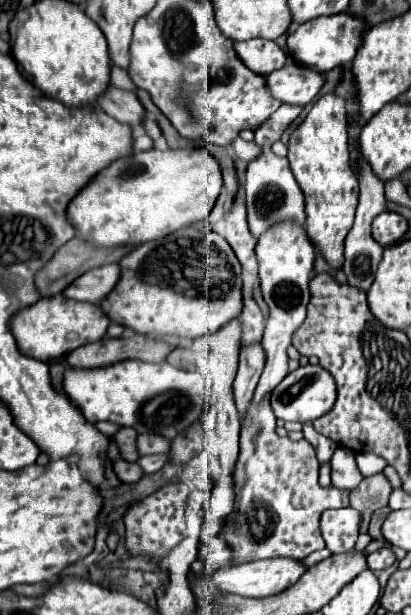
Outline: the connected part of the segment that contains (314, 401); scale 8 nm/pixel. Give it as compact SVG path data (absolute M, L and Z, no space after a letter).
M305 365L297 371L289 373L273 391L271 407L273 413L283 421L299 421L299 423L313 423L321 415L327 415L337 399L333 377L321 365Z

